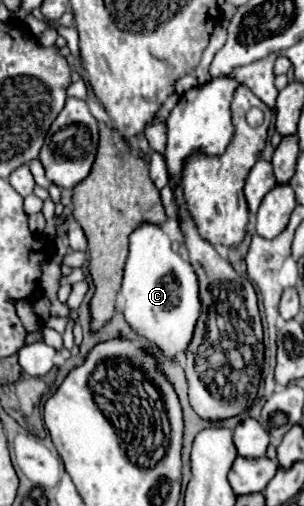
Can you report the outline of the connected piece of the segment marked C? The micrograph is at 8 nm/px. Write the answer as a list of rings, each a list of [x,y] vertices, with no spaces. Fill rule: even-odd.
[[[144,223],[130,235],[130,253],[122,281],[124,319],[130,329],[160,349],[166,357],[184,363],[184,353],[202,315],[196,271],[170,247],[170,237],[158,225]]]

